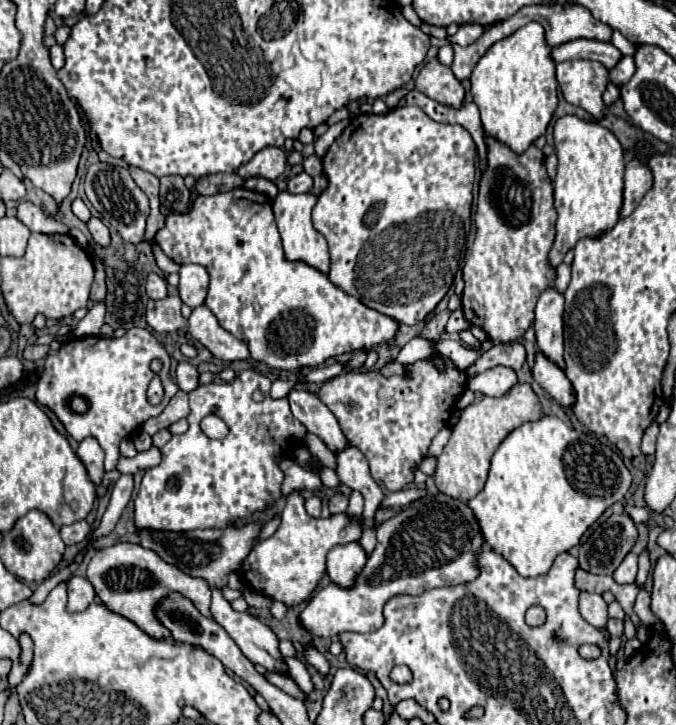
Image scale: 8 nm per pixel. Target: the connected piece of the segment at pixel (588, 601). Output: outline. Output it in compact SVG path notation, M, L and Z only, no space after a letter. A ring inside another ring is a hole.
M580 593L580 613L590 625L600 629L606 627L608 613L606 613L606 601L602 599L602 595Z

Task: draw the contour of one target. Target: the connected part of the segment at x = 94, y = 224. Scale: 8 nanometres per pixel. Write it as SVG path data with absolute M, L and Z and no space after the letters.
M90 217L90 221L88 221L88 229L90 229L90 233L92 233L92 237L94 237L94 241L98 243L98 245L110 245L110 233L108 233L108 227L98 219L98 217Z

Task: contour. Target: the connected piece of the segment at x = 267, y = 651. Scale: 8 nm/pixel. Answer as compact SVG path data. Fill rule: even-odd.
M214 589L212 591L212 605L210 605L210 611L212 611L212 617L218 625L222 625L226 629L226 633L236 641L236 645L242 649L242 653L256 665L262 665L266 667L268 671L276 671L280 675L288 675L288 665L278 649L278 637L274 635L274 631L262 623L260 619L248 615L248 613L238 613L230 607L230 603L224 599L222 595L222 589Z

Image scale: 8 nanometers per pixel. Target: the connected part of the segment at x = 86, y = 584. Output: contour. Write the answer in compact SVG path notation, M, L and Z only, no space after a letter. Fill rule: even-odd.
M70 577L68 581L68 611L84 611L92 601L94 601L96 593L94 587L90 585L90 581L86 581L86 577Z

